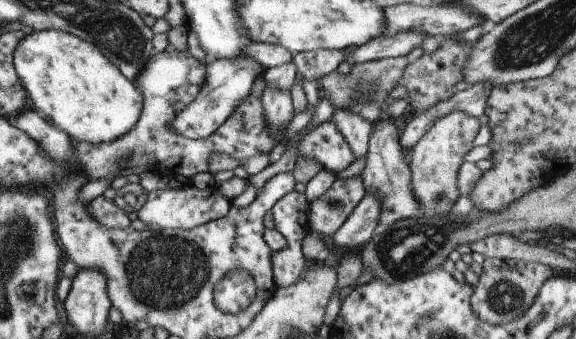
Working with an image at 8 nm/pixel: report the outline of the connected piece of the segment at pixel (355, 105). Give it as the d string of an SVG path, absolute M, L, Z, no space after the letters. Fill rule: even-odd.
M398 56L356 64L351 67L351 71L347 75L340 75L338 71L334 71L321 78L320 98L329 97L335 112L339 109L351 109L374 124L382 119L382 116L386 116L386 107L391 103L388 93L390 93L390 89L396 87L396 83L403 83L408 64L406 56Z

